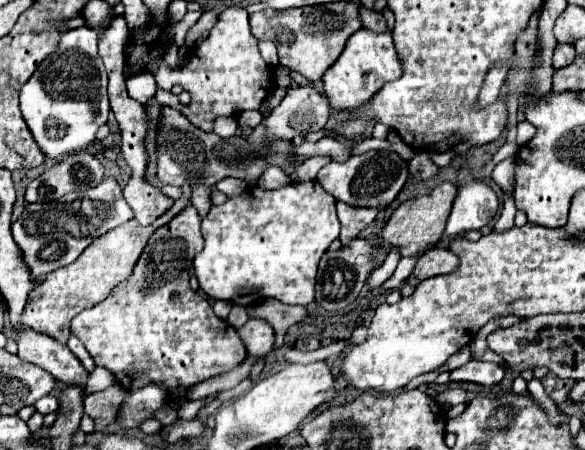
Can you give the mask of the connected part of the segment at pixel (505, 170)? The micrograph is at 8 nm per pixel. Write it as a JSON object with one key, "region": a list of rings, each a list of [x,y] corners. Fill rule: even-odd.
{"region":[[[512,157],[500,161],[494,171],[492,171],[492,179],[500,185],[500,189],[508,195],[514,193],[514,183],[516,183],[516,171],[512,167]]]}

